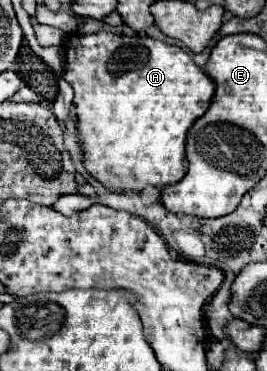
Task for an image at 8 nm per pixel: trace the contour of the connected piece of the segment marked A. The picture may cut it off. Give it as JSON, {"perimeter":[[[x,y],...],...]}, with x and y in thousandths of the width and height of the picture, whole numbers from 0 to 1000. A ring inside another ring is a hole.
{"perimeter":[[[371,81],[356,92],[303,92],[273,86],[251,97],[251,108],[228,119],[243,135],[243,199],[236,210],[273,232],[281,243],[281,291],[288,291],[288,377],[303,388],[303,415],[311,415],[311,442],[326,464],[371,485],[393,507],[416,518],[528,518],[543,501],[633,501],[678,485],[693,474],[693,372],[723,329],[768,307],[768,296],[790,280],[805,226],[768,194],[715,162],[715,151],[670,129],[670,124],[633,124],[603,108],[573,108],[558,97],[453,97],[423,92],[401,81]]]}

